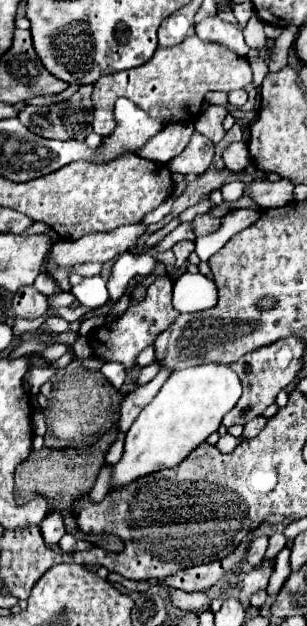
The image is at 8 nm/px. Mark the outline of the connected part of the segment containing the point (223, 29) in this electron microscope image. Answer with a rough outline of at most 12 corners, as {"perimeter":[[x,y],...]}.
{"perimeter":[[217,16],[195,24],[195,34],[205,42],[225,44],[247,56],[241,30]]}

